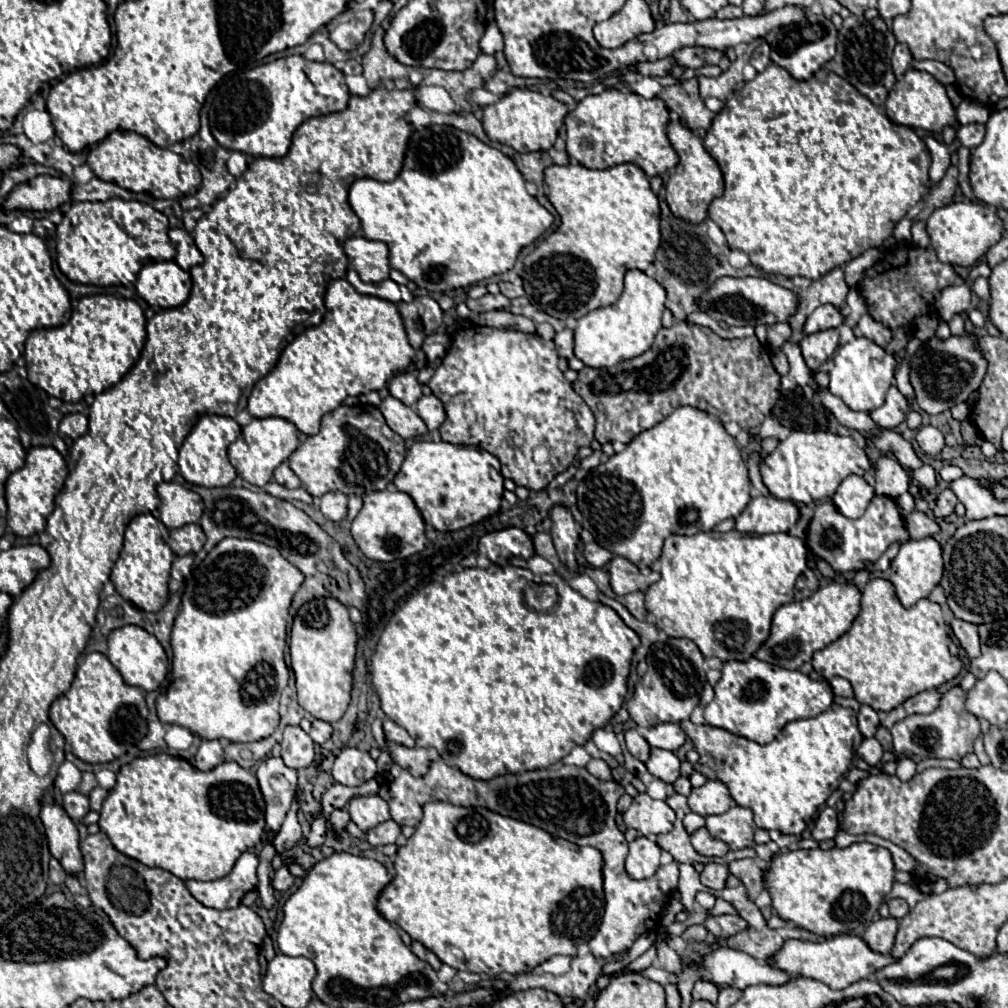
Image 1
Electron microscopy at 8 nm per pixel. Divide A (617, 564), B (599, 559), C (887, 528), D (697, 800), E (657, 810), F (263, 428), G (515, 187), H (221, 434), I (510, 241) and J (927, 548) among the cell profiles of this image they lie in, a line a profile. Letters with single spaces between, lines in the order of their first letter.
A
B
C
D
E
F
G I
H
J

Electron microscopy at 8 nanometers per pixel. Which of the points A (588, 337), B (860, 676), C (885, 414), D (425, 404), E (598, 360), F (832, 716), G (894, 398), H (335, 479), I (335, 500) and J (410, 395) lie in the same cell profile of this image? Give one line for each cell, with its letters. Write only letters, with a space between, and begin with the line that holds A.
A E
B
C G
D
F
H
I
J

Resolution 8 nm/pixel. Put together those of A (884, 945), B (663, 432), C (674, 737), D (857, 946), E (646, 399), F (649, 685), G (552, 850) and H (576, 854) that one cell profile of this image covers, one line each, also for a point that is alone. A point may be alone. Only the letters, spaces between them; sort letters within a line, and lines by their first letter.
A
B
C
D
E
F
G H

